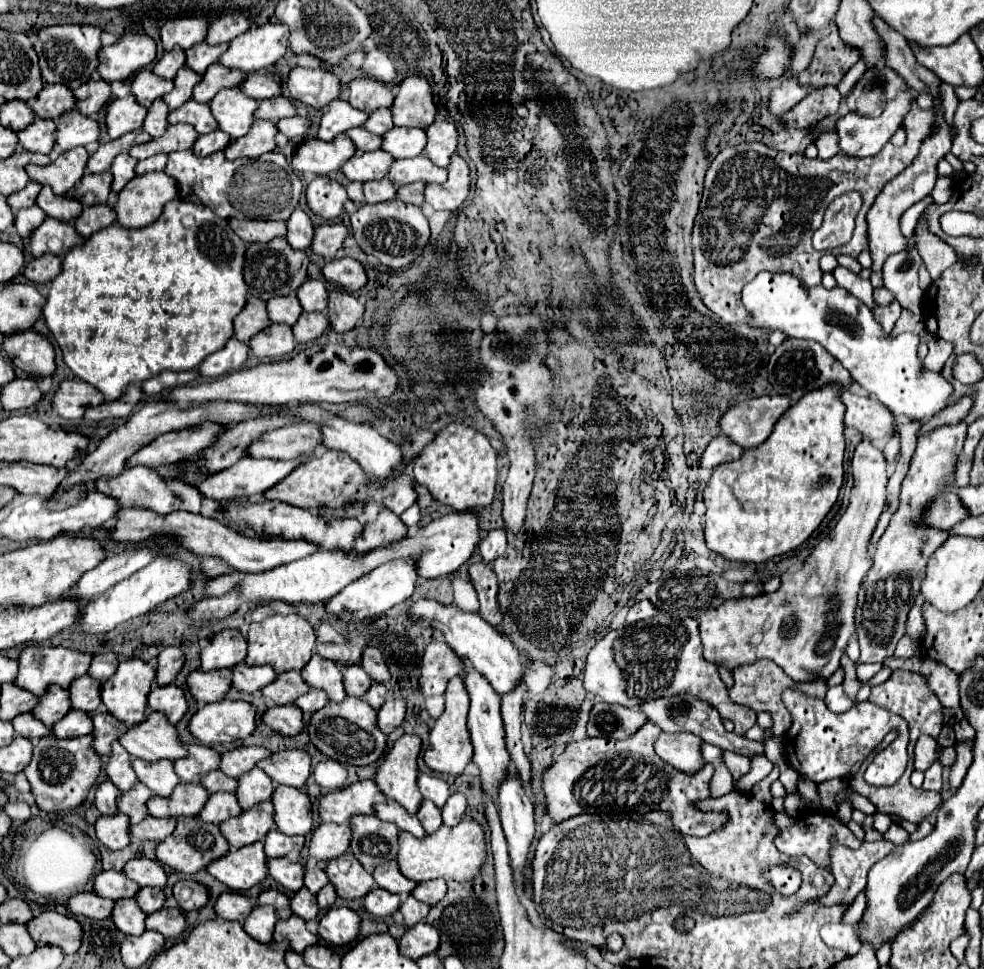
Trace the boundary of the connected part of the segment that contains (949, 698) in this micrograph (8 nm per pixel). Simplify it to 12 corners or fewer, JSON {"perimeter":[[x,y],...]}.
{"perimeter":[[888,656],[884,666],[926,676],[946,708],[960,708],[958,674],[930,658]]}

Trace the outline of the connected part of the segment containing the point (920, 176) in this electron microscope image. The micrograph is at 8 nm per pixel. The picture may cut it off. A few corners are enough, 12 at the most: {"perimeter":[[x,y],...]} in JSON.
{"perimeter":[[948,126],[926,138],[916,162],[892,178],[868,212],[870,282],[906,248],[900,216],[932,192],[950,152]]}

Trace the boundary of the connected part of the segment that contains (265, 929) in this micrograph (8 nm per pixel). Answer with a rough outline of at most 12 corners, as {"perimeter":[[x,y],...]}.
{"perimeter":[[272,906],[248,914],[244,930],[258,942],[270,942],[276,920]]}

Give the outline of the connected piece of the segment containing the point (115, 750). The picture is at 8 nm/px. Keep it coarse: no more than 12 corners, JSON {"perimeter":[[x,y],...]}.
{"perimeter":[[118,742],[106,764],[108,780],[122,792],[138,782],[130,754]]}

